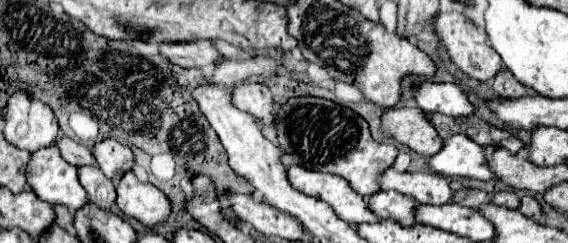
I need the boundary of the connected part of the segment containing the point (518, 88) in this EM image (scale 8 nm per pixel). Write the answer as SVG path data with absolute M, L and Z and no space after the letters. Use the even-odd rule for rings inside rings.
M502 69L494 81L492 81L492 89L502 95L502 97L524 97L524 95L534 95L534 91L530 91L530 87L520 85L514 75L510 75L510 71Z

